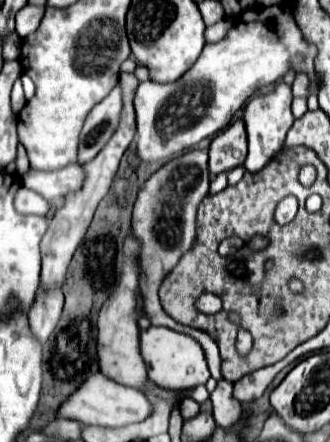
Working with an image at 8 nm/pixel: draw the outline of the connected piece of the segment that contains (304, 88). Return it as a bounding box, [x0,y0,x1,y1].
[292,73,310,97]

